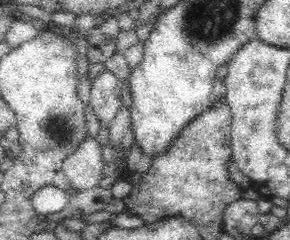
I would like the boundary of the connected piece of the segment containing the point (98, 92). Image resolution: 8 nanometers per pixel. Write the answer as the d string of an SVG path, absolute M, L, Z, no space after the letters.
M108 69L103 70L91 81L90 102L93 113L98 116L100 129L108 129L110 121L122 106L122 85L123 83Z

